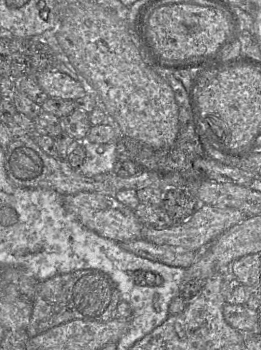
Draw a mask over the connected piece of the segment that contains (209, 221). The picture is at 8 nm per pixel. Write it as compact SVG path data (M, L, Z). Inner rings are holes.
M199 204L192 216L183 223L165 229L143 226L142 239L158 245L200 253L221 234L245 218L241 211L234 208Z

